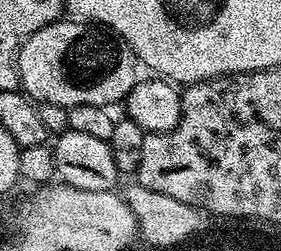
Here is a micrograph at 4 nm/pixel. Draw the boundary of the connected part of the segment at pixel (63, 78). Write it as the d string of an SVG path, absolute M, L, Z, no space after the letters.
M61 18L52 24L42 26L30 38L25 40L16 54L16 73L20 75L20 88L28 100L37 105L53 104L69 109L74 106L98 106L108 108L119 105L135 86L138 73L138 61L132 53L132 47L120 39L115 32L105 30L92 22L79 18Z

